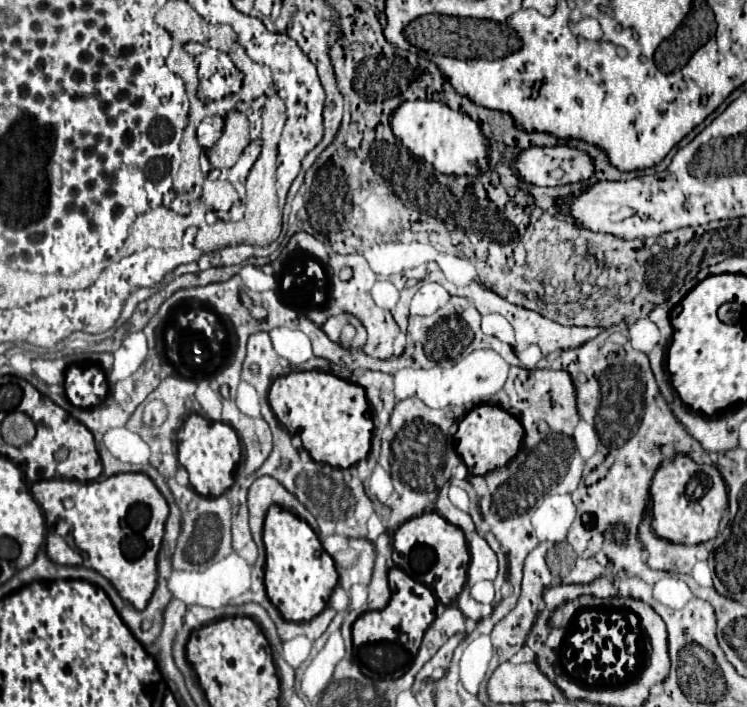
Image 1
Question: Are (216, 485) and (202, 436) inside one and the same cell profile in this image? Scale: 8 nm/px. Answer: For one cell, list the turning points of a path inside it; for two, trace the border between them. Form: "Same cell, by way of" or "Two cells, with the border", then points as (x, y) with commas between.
Same cell, by way of (210, 458)

